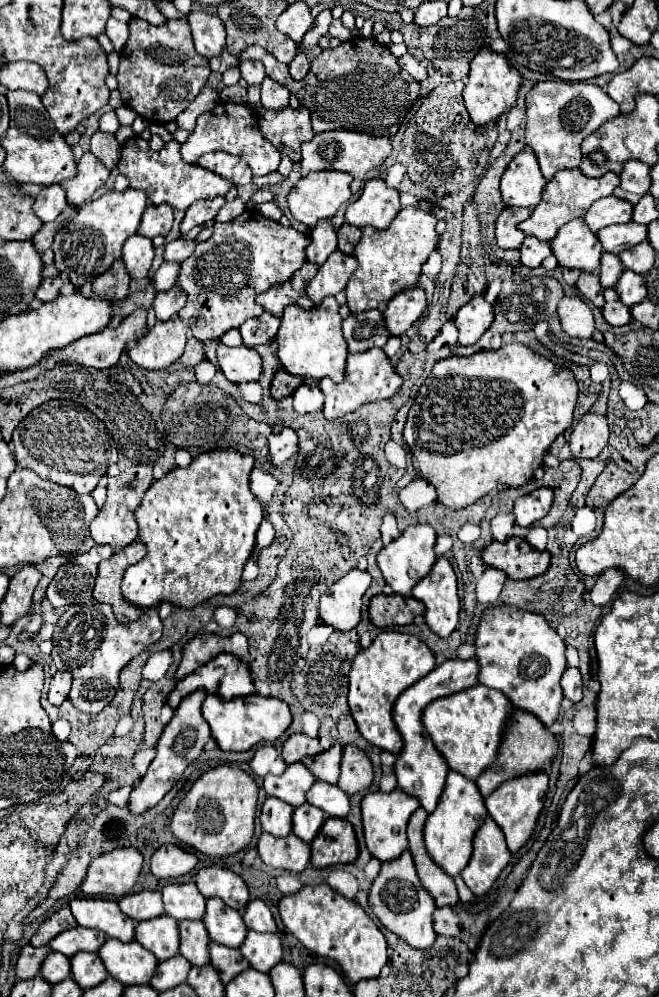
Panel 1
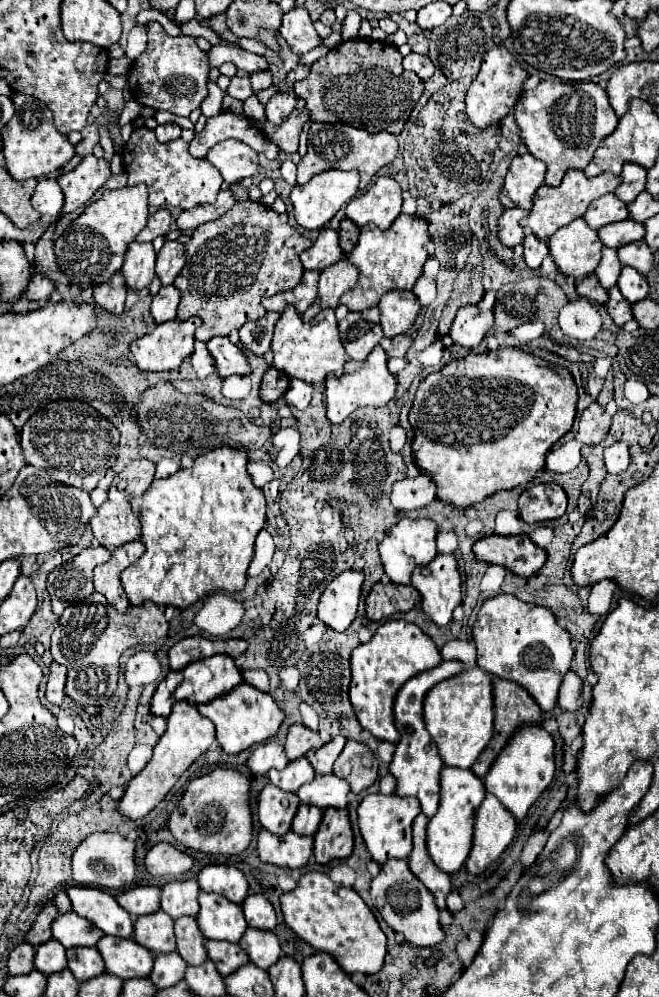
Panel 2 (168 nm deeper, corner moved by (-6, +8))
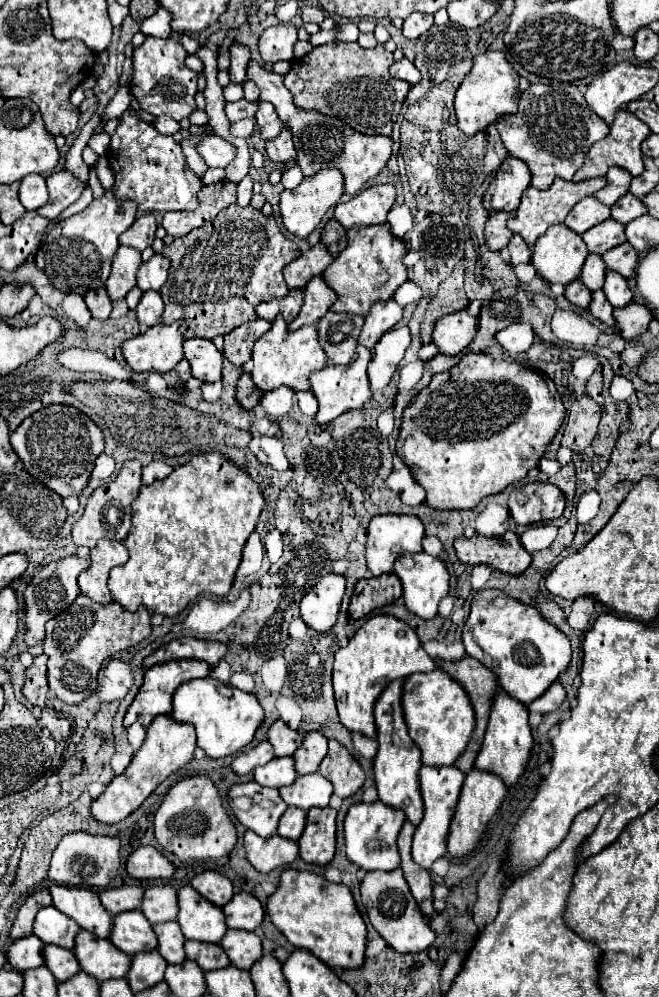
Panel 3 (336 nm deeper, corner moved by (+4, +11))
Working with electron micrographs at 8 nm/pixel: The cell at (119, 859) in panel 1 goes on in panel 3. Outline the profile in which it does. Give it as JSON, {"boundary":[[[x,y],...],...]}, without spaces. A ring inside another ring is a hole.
{"boundary":[[[71,832],[61,838],[57,844],[51,864],[49,864],[49,880],[63,886],[81,886],[81,888],[107,888],[109,882],[117,876],[119,862],[119,838],[109,836],[91,836],[87,832]]]}

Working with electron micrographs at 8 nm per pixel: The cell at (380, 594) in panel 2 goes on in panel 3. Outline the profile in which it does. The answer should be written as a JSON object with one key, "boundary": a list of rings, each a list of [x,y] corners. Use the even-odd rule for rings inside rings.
{"boundary":[[[383,574],[379,578],[359,580],[355,586],[355,594],[349,602],[349,616],[359,620],[367,616],[371,610],[391,604],[401,596],[401,580],[395,574]]]}

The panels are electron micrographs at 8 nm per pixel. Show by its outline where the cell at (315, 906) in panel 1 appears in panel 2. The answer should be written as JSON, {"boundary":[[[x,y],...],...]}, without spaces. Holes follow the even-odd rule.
{"boundary":[[[311,871],[305,873],[297,887],[281,895],[281,909],[285,923],[309,945],[335,957],[345,973],[377,973],[387,955],[387,937],[381,931],[375,915],[365,901],[349,887],[335,885],[329,875]]]}

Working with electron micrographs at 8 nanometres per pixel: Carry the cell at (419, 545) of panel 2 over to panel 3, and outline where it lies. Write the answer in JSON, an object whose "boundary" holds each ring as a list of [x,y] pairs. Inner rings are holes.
{"boundary":[[[375,516],[367,528],[367,568],[373,576],[391,574],[393,562],[403,552],[421,552],[425,528],[417,516]]]}

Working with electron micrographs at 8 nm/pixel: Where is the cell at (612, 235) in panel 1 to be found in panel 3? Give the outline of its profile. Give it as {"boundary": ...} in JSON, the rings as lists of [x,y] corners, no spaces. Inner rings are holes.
{"boundary":[[[609,218],[609,220],[601,222],[599,226],[589,228],[585,234],[581,234],[581,238],[585,240],[589,252],[601,256],[607,250],[611,250],[611,248],[625,242],[625,230],[623,228],[625,228],[623,224]]]}

